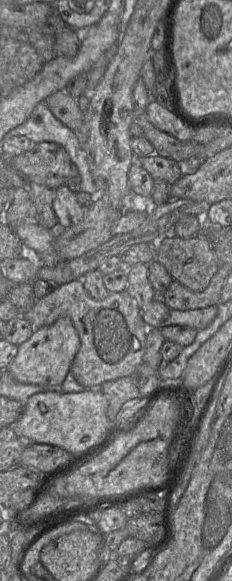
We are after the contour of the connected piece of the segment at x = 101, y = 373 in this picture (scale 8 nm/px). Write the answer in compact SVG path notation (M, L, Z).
M77 279L58 285L54 291L38 299L30 310L26 313L20 313L20 315L24 315L34 329L49 326L62 315L71 318L80 338L80 349L73 359L70 372L75 380L86 389L99 388L104 382L131 376L137 367L143 363L149 326L142 319L141 309L126 291L109 292L106 298L96 300L87 293L82 279Z

